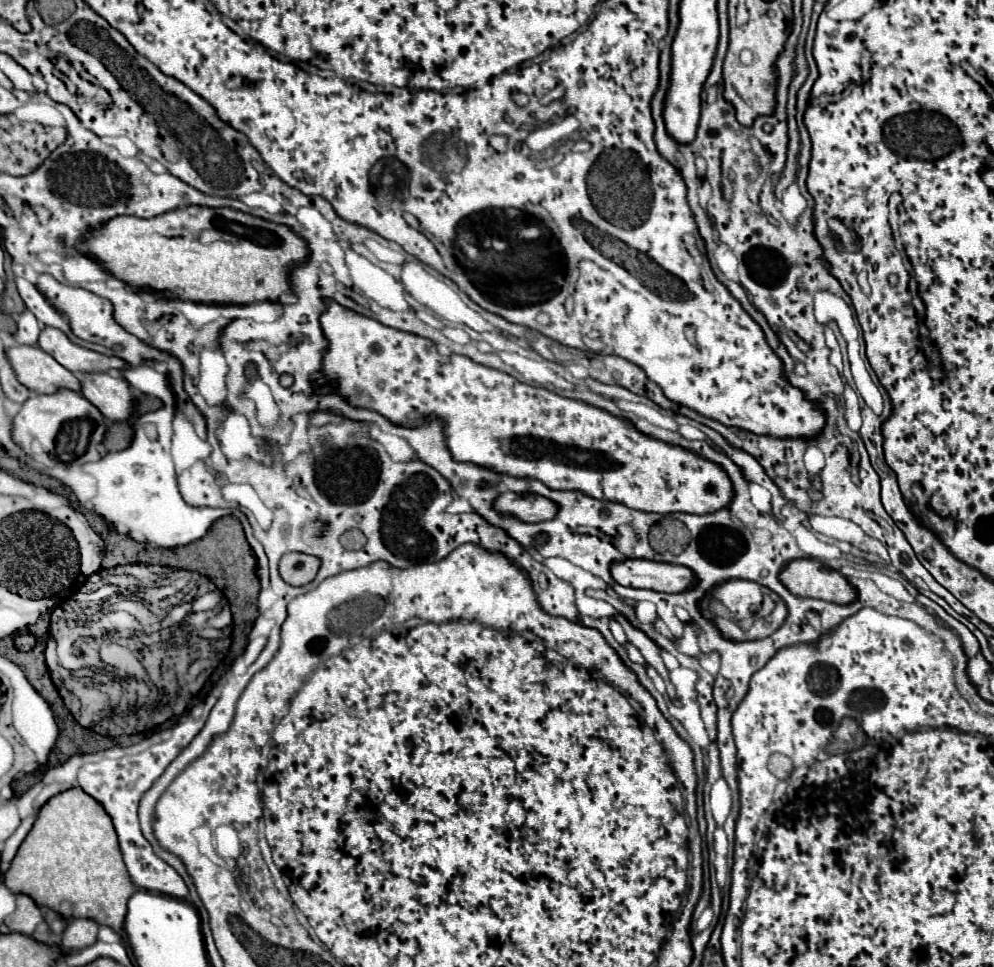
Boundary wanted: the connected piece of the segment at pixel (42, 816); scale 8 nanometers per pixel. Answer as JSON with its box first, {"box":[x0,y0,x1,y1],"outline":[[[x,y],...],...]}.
{"box":[5,787,135,941],"outline":[[[79,787],[51,797],[39,809],[33,829],[5,873],[5,885],[13,893],[29,895],[37,905],[45,905],[63,919],[93,919],[99,925],[111,927],[127,941],[123,919],[135,885],[123,863],[111,817]]]}

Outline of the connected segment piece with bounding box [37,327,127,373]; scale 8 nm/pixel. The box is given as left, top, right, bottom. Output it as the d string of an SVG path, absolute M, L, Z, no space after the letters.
M45 327L39 335L37 345L71 373L79 373L79 371L91 373L91 371L109 371L109 369L127 367L125 361L121 361L119 357L107 357L71 343L67 335L55 327Z

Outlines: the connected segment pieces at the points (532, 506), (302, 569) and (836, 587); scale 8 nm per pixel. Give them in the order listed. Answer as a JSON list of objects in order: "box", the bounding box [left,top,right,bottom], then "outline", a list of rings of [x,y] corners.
[{"box":[493,491,557,523],"outline":[[[501,491],[497,501],[493,501],[493,509],[505,515],[513,515],[525,523],[539,523],[553,519],[557,513],[557,505],[545,497],[533,493],[513,493]]]},{"box":[279,553,321,587],"outline":[[[287,553],[279,561],[279,575],[285,583],[293,587],[301,587],[315,579],[319,565],[321,561],[317,557],[303,555],[303,553]]]},{"box":[781,559,857,605],"outline":[[[797,559],[781,569],[781,583],[801,597],[815,597],[847,605],[857,597],[857,591],[835,569],[825,567],[815,559]]]}]

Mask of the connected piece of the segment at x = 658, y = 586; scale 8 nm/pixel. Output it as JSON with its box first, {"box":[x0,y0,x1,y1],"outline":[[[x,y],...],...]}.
{"box":[611,559,695,593],"outline":[[[625,559],[611,565],[611,577],[623,587],[651,589],[665,593],[681,593],[695,585],[695,575],[673,563],[659,563],[649,559]]]}

